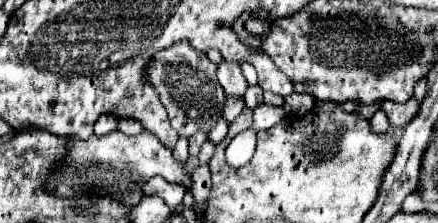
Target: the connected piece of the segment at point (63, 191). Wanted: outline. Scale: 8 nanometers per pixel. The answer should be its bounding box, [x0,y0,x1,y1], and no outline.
[46,131,190,207]

